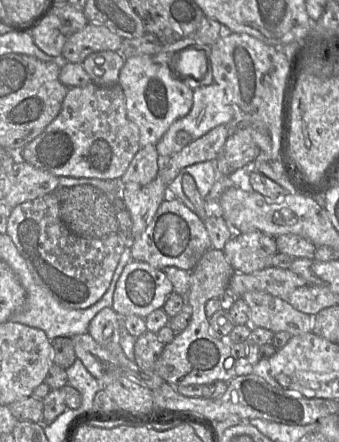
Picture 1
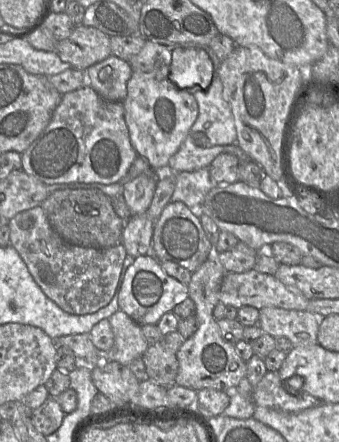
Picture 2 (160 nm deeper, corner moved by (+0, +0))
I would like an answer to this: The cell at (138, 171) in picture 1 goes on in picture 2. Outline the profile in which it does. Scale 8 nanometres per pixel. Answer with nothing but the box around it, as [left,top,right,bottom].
[121,172,157,215]

